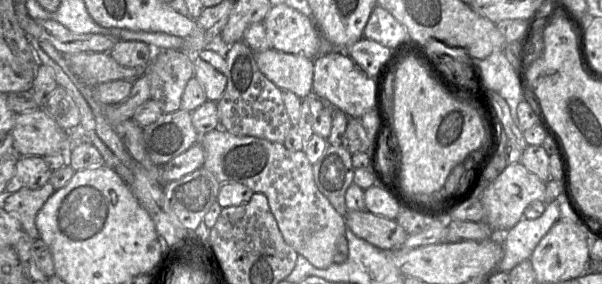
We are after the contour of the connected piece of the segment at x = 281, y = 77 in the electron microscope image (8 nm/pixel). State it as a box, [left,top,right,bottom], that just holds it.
[254,49,314,99]

